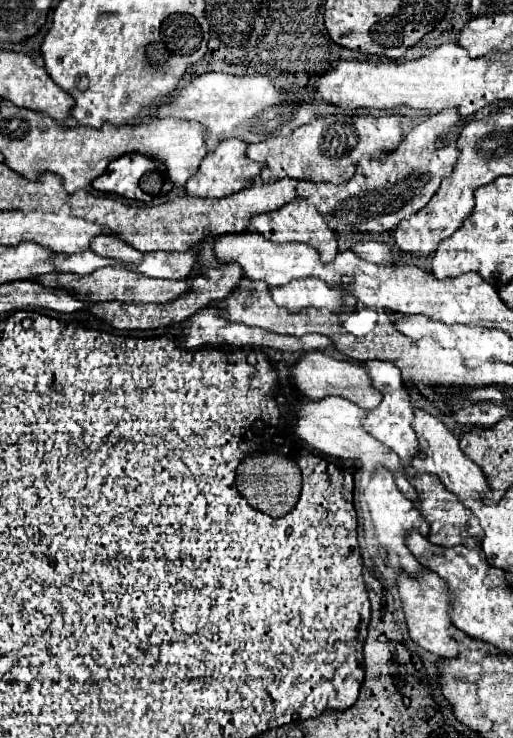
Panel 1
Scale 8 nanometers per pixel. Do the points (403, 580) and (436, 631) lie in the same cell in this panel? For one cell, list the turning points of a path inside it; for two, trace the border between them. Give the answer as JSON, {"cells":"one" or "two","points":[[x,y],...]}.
{"cells":"one","points":[[414,601]]}

